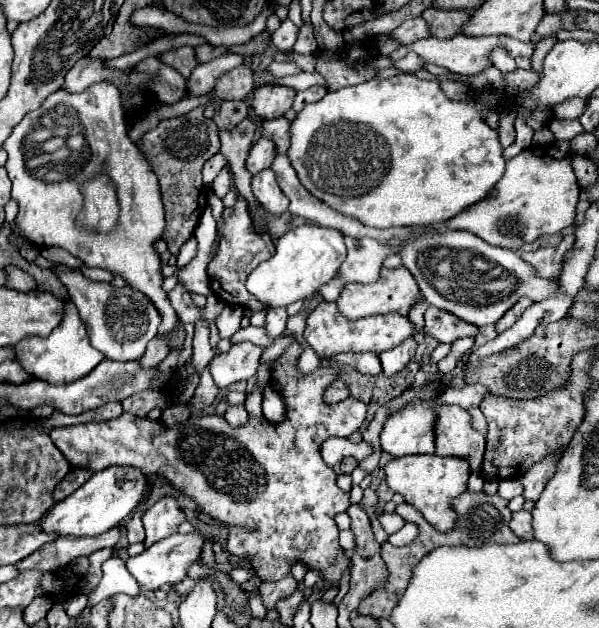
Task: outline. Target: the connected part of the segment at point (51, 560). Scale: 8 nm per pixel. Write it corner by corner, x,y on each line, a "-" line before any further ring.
122,525
112,527
112,531
106,531
104,535
98,535
98,537
80,537
80,539
58,537
56,543
50,543
48,547
40,547
40,551
36,551
36,555
30,555
28,559
16,563
16,567
20,571
38,569
44,573
46,571
58,573
76,557
90,555
104,547
114,547
120,541
120,535
122,535

